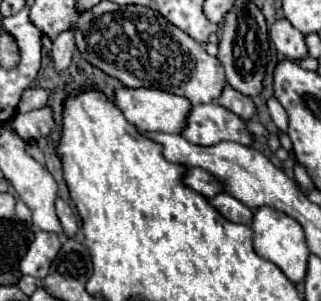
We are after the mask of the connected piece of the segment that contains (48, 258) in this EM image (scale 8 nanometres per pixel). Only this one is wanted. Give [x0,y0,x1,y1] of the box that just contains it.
[19,231,61,279]

